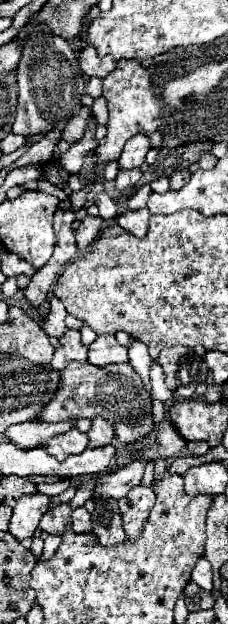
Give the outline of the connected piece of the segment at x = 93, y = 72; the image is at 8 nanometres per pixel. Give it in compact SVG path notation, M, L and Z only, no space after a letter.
M84 45L78 53L80 59L80 67L88 77L100 77L104 79L108 73L112 73L116 69L116 61L110 57L98 57L96 49L90 45Z

